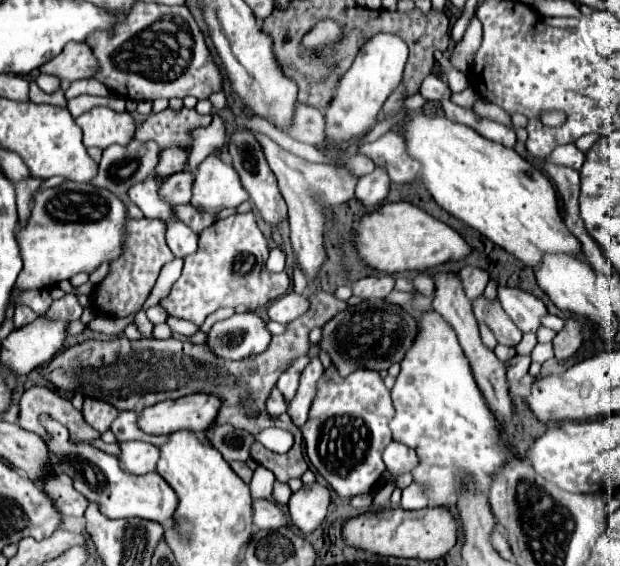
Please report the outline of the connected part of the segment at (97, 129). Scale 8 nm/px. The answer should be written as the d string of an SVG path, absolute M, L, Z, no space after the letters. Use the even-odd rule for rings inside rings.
M92 107L74 121L84 131L86 147L106 149L112 143L126 145L134 135L130 113L114 113L110 107Z

